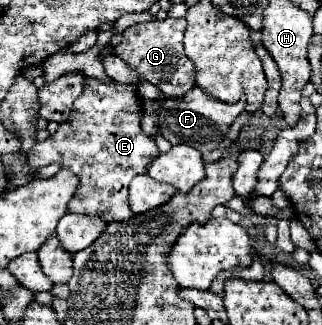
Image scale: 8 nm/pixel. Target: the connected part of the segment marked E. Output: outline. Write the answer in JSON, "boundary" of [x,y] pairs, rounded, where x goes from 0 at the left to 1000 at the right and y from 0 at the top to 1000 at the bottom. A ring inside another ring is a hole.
{"boundary":[[[273,240],[255,295],[230,314],[211,375],[186,382],[180,406],[118,437],[87,474],[99,523],[158,505],[217,520],[242,548],[242,585],[211,622],[211,652],[261,658],[342,689],[354,677],[404,677],[416,658],[398,634],[398,572],[422,535],[447,535],[491,455],[466,418],[435,394],[435,314],[416,265],[335,265],[311,246]]]}

